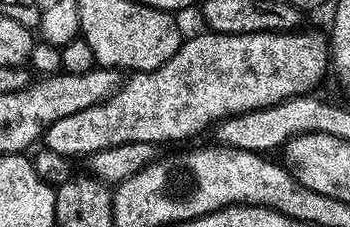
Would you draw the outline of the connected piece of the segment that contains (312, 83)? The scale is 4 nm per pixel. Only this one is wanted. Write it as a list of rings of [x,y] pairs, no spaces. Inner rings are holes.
[[[305,29],[245,35],[202,31],[196,37],[188,36],[178,51],[159,69],[148,73],[132,72],[128,76],[131,78],[128,81],[126,78],[106,101],[85,107],[85,111],[76,111],[65,119],[57,119],[57,123],[53,123],[53,127],[43,134],[42,144],[47,144],[53,152],[63,157],[82,158],[121,143],[183,141],[186,137],[197,136],[202,129],[211,129],[213,123],[223,122],[228,117],[269,108],[285,100],[310,94],[322,83],[323,76],[329,73],[329,37],[326,32],[314,33],[311,29]]]

